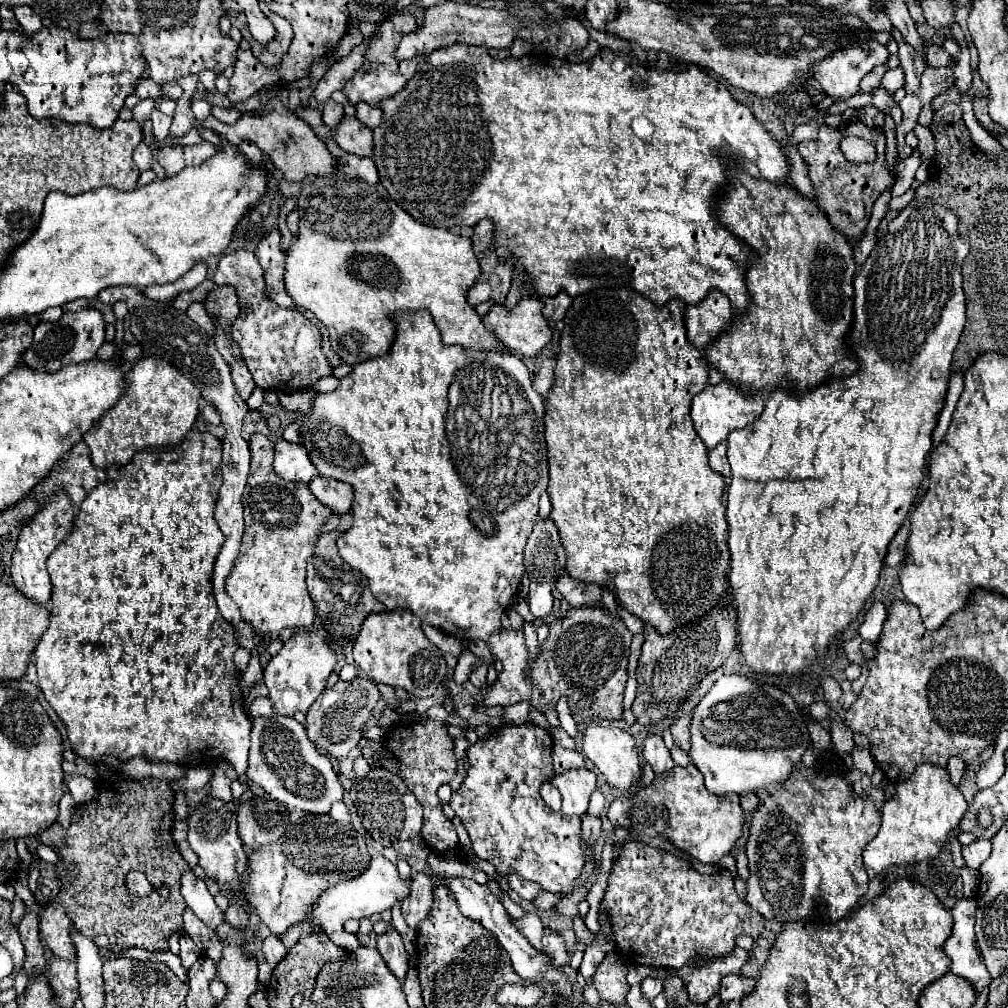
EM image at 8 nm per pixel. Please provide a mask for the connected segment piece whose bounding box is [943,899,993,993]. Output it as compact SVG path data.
M959 899L951 909L951 917L953 933L943 945L945 953L951 957L951 973L969 979L971 985L975 985L975 991L981 993L993 979L975 945L975 899Z

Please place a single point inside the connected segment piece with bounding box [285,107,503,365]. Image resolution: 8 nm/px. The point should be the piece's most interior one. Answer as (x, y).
(358, 258)

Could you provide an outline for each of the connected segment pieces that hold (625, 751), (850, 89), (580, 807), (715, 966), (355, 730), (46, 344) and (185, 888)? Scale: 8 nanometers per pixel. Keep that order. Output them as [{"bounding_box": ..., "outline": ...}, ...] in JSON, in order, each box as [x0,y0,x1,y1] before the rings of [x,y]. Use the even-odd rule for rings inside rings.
[{"bounding_box":[583,723,641,789],"outline":[[[599,723],[587,725],[583,731],[583,755],[605,775],[607,783],[617,789],[629,789],[641,775],[641,763],[639,763],[639,751],[635,745],[635,739],[619,729],[619,727],[605,727]]]},{"bounding_box":[813,35,889,99],"outline":[[[869,35],[867,43],[865,45],[851,45],[847,49],[841,49],[841,51],[835,51],[831,55],[827,55],[823,61],[819,61],[813,69],[813,77],[819,81],[821,89],[833,97],[833,99],[849,99],[853,97],[855,93],[859,93],[859,83],[861,79],[877,65],[883,65],[887,63],[889,59],[889,51],[885,45],[877,43],[875,37]]]},{"bounding_box":[549,769,595,815],"outline":[[[567,769],[565,773],[557,773],[549,783],[561,793],[561,811],[565,815],[583,815],[589,805],[589,797],[595,791],[595,773],[581,769]]]},{"bounding_box":[677,947,749,1003],"outline":[[[735,947],[729,955],[707,959],[703,965],[695,965],[695,961],[691,961],[691,965],[681,967],[677,975],[683,979],[689,999],[693,1003],[707,1003],[713,995],[719,993],[721,977],[725,977],[727,973],[739,973],[747,959],[749,953]]]},{"bounding_box":[305,677,379,757],"outline":[[[361,677],[351,681],[337,681],[333,687],[327,687],[311,705],[309,713],[305,715],[305,731],[317,749],[323,749],[333,757],[347,757],[347,753],[357,747],[359,739],[363,737],[361,731],[369,725],[377,701],[379,691],[373,681]]]},{"bounding_box":[23,309,105,373],"outline":[[[81,309],[77,313],[63,313],[63,317],[55,323],[39,323],[35,327],[35,337],[29,349],[23,353],[23,363],[33,371],[45,371],[55,373],[67,363],[83,363],[91,361],[97,353],[97,349],[105,343],[105,321],[103,315],[93,309]]]},{"bounding_box":[181,869,223,929],"outline":[[[191,869],[181,875],[181,895],[187,901],[187,905],[193,909],[193,913],[211,929],[217,929],[223,921],[223,911],[217,907],[213,895],[207,891],[207,885],[203,879],[199,879]]]}]

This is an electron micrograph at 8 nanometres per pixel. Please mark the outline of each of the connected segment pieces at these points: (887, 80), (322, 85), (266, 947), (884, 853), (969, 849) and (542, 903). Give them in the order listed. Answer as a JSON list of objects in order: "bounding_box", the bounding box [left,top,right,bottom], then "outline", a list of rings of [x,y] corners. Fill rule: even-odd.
[{"bounding_box":[881,67,905,95],"outline":[[[901,67],[887,71],[885,77],[881,79],[881,87],[883,87],[887,93],[891,93],[891,95],[893,95],[897,89],[901,89],[903,83],[905,83],[905,79],[903,79],[903,69],[901,69]]]},{"bounding_box":[313,41,369,105],"outline":[[[363,41],[363,43],[361,43],[359,47],[355,47],[347,57],[335,61],[335,63],[331,65],[331,69],[325,73],[325,77],[317,83],[317,87],[315,87],[315,91],[313,91],[313,99],[315,99],[319,105],[323,105],[323,103],[331,97],[333,91],[341,91],[343,85],[345,85],[345,81],[347,81],[349,77],[353,77],[353,73],[361,67],[363,55],[365,55],[365,51],[367,51],[367,43],[369,43],[369,41]]]},{"bounding_box":[263,935,285,967],"outline":[[[269,935],[269,937],[265,937],[263,939],[263,955],[265,955],[265,961],[271,965],[271,967],[275,967],[279,961],[281,961],[281,957],[285,955],[285,947],[283,947],[283,943],[279,941],[279,937],[277,935]]]},{"bounding_box":[863,763,967,873],"outline":[[[933,763],[919,765],[907,781],[895,787],[895,795],[885,801],[881,809],[881,829],[863,851],[865,867],[871,873],[881,873],[893,865],[913,865],[935,857],[965,811],[967,801],[959,787],[949,781],[949,771]]]},{"bounding_box":[961,839,991,869],"outline":[[[989,839],[973,841],[971,845],[963,847],[961,853],[963,853],[965,865],[967,865],[969,869],[979,869],[979,865],[981,865],[981,863],[989,857],[989,853],[991,853],[991,841],[989,841]]]},{"bounding_box":[534,891,563,910],"outline":[[[541,891],[534,901],[538,909],[549,910],[555,907],[563,895],[551,895],[549,892]]]}]

